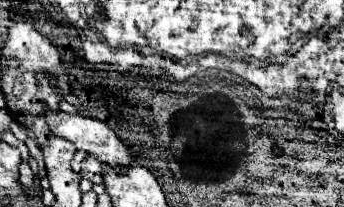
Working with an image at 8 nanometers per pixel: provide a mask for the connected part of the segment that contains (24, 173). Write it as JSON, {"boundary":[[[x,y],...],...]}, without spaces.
{"boundary":[[[21,161],[21,163],[19,163],[19,183],[21,183],[23,187],[31,187],[31,185],[35,183],[33,171],[31,171],[29,163],[25,163],[25,161]]]}

